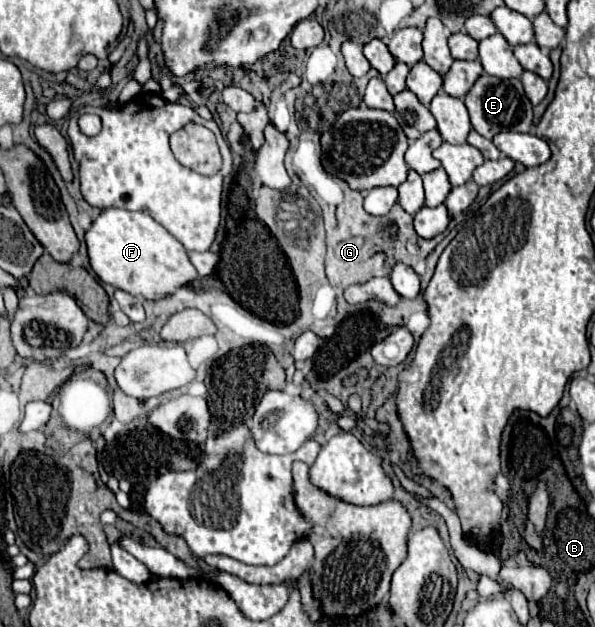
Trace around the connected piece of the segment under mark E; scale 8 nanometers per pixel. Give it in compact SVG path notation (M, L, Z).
M481 74L477 82L471 86L471 90L465 96L465 106L471 116L471 126L475 132L479 132L483 138L491 140L497 132L511 130L511 132L529 132L531 130L531 120L533 120L533 110L531 102L523 92L523 84L517 78L511 80L501 80L495 76Z

